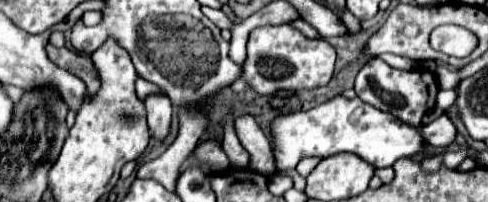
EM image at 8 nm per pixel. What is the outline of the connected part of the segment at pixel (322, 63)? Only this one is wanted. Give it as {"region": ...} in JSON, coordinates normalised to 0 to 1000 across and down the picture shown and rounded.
{"region":[[[541,124],[541,134],[525,134],[512,183],[508,183],[508,223],[504,223],[504,302],[496,312],[496,351],[492,381],[484,391],[484,411],[475,421],[480,450],[500,450],[504,431],[520,441],[533,470],[557,470],[566,450],[619,450],[619,441],[648,441],[668,421],[680,391],[684,361],[684,302],[689,302],[689,252],[684,233],[668,203],[668,193],[627,193],[611,144],[602,144],[598,124]]]}

